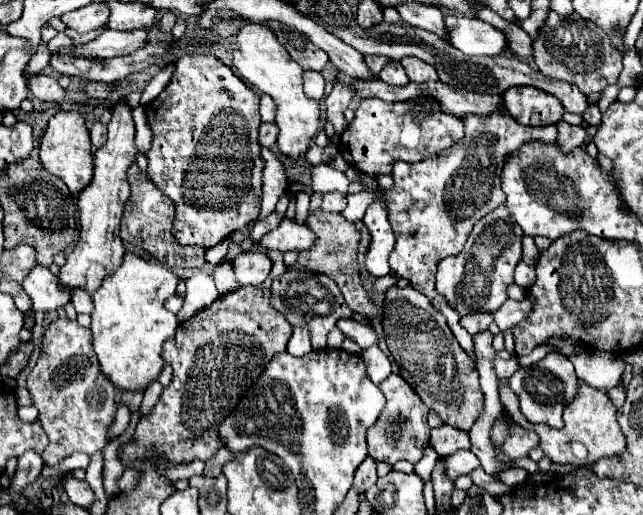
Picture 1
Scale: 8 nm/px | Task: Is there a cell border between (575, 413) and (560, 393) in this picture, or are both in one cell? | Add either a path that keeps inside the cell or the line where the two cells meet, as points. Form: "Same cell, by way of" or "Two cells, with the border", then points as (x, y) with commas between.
Two cells, with the border (534, 424), (562, 429), (562, 426), (564, 426), (562, 416), (565, 407), (571, 404), (571, 401), (575, 399), (578, 393), (578, 380)

